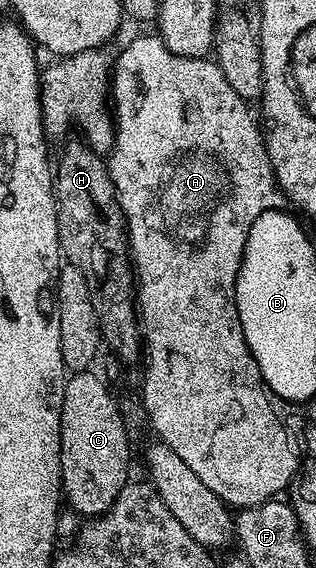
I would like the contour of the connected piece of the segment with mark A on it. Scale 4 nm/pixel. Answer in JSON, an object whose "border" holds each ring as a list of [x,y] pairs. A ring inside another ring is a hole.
{"border":[[[138,35],[120,52],[111,65],[111,113],[115,118],[115,132],[113,148],[107,154],[107,164],[121,214],[125,217],[125,225],[129,230],[130,256],[137,262],[141,275],[141,298],[145,315],[139,320],[143,330],[145,378],[141,381],[139,392],[149,416],[147,425],[152,432],[153,429],[157,432],[156,440],[171,447],[171,451],[175,451],[175,455],[179,455],[179,459],[183,459],[183,463],[187,463],[187,467],[191,467],[191,471],[195,471],[195,475],[199,475],[199,479],[203,479],[203,483],[207,483],[207,487],[211,487],[211,491],[215,491],[215,495],[219,495],[219,499],[226,505],[238,510],[261,505],[265,501],[274,500],[285,488],[286,492],[299,473],[298,454],[296,457],[289,450],[289,437],[273,410],[274,398],[266,388],[260,369],[244,341],[243,328],[239,323],[239,315],[236,314],[235,285],[248,232],[259,219],[259,215],[280,206],[280,201],[283,201],[283,194],[277,188],[277,176],[273,173],[269,152],[265,146],[263,129],[255,113],[253,118],[253,113],[249,110],[250,102],[239,96],[231,83],[227,83],[227,75],[223,75],[216,60],[173,54],[160,35]]]}

